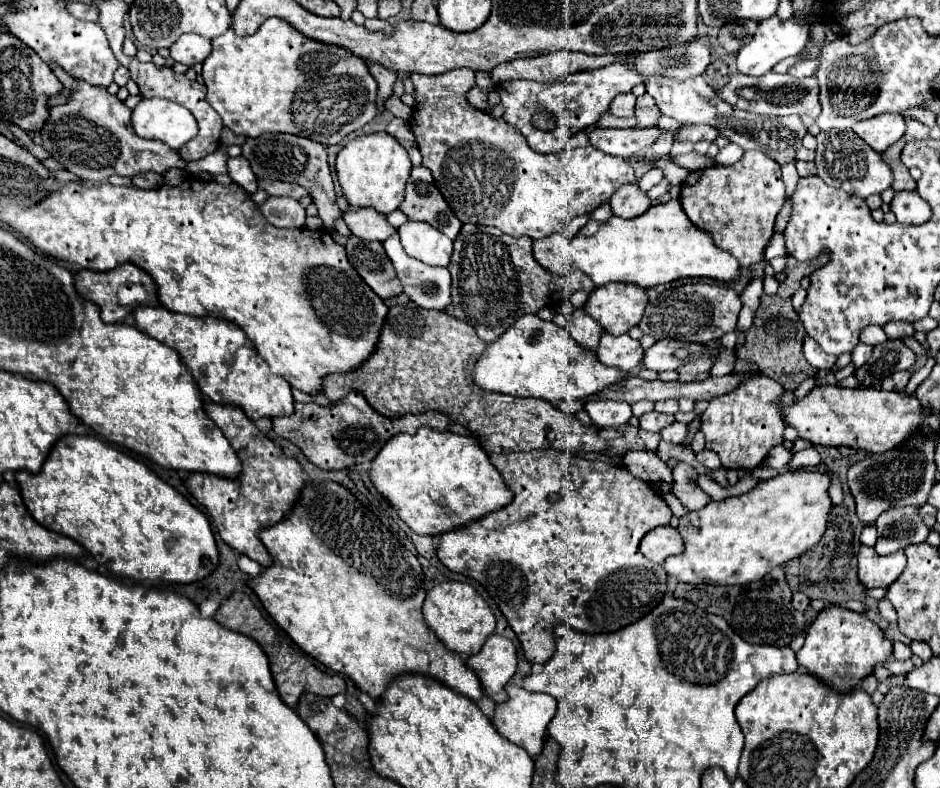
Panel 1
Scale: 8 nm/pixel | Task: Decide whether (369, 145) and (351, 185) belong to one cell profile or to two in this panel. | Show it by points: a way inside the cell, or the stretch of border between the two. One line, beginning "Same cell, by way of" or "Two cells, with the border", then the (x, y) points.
Same cell, by way of (355, 162)

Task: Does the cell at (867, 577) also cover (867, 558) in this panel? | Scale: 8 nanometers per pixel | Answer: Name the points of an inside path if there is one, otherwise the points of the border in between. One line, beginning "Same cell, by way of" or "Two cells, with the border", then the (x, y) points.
Same cell, by way of (870, 568)

